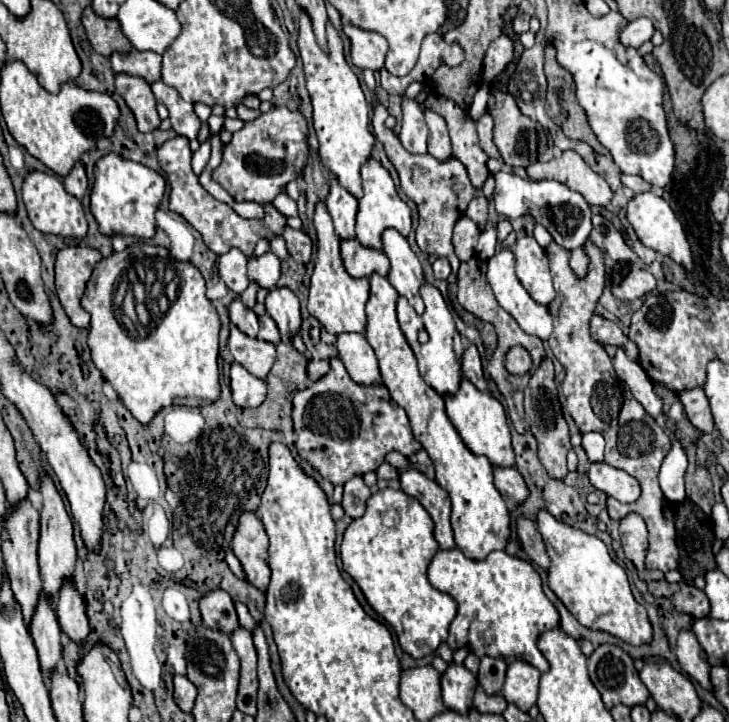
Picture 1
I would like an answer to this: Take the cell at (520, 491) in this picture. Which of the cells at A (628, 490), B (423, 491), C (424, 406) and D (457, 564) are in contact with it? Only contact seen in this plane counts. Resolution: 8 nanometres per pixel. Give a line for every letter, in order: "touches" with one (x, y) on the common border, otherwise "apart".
A: apart
B: apart
C: touches (497, 488)
D: apart

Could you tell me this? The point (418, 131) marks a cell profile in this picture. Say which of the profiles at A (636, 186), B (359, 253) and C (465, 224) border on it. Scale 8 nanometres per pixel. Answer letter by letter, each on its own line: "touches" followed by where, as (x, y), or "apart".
A: apart
B: apart
C: apart

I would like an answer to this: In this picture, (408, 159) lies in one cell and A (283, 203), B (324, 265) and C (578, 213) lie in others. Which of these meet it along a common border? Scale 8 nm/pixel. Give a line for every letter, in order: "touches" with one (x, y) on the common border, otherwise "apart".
A: apart
B: apart
C: touches (495, 186)

